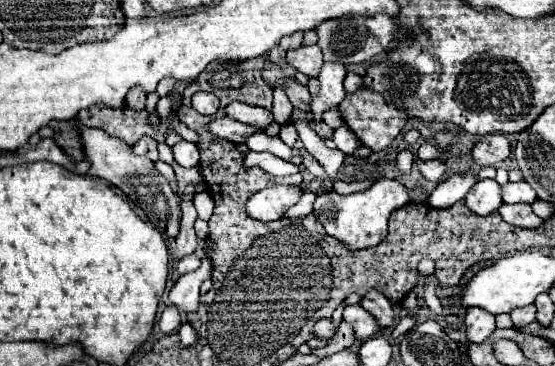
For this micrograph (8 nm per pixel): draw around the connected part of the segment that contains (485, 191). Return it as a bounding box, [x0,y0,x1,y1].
[465,180,501,216]

